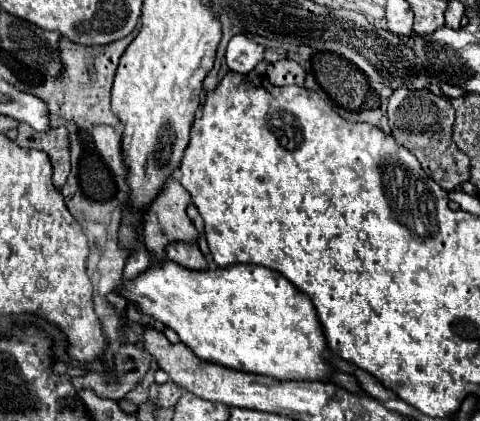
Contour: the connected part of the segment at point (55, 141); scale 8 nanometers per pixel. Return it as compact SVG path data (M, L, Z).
M20 124L18 126L18 138L16 138L18 146L24 148L38 148L44 150L50 156L50 162L54 166L54 186L60 190L68 178L68 170L70 170L70 140L68 140L68 132L64 126L60 128L52 128L48 132L36 132L32 130L28 124Z

